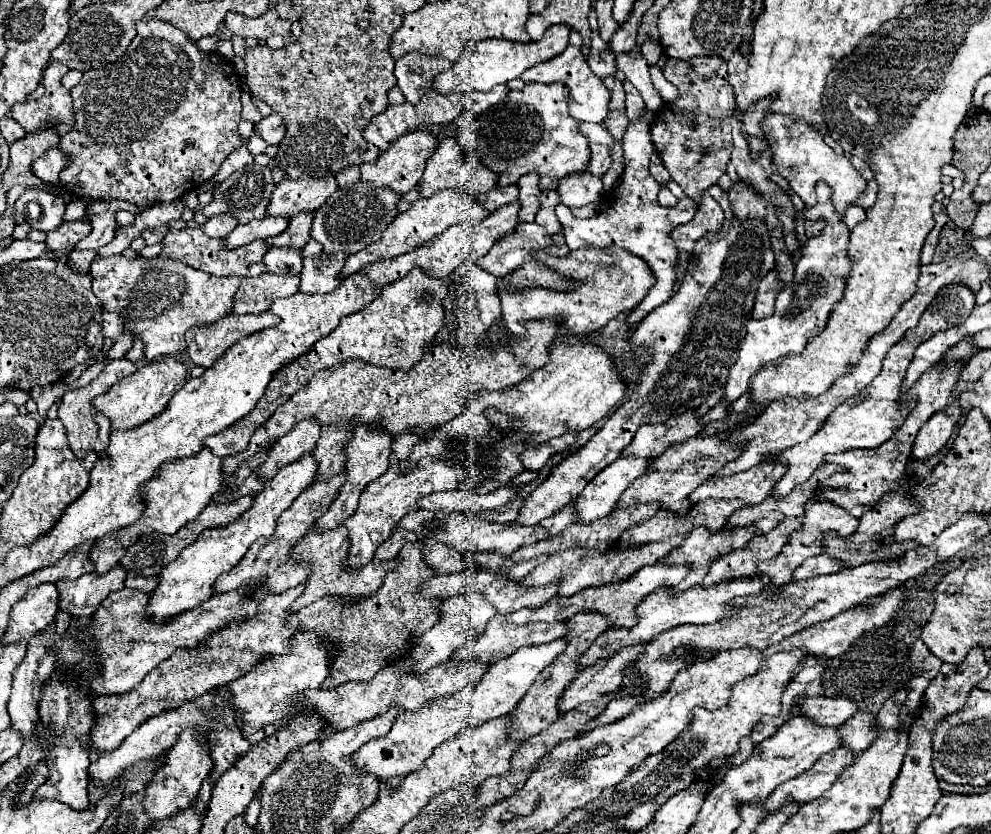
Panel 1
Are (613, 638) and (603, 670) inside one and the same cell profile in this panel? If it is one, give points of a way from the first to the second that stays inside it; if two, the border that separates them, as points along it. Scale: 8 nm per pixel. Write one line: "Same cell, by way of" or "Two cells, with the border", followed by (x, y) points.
Two cells, with the border (576, 677), (580, 676), (588, 667), (595, 665), (598, 661), (610, 658), (613, 654), (620, 653), (625, 648), (645, 644)

